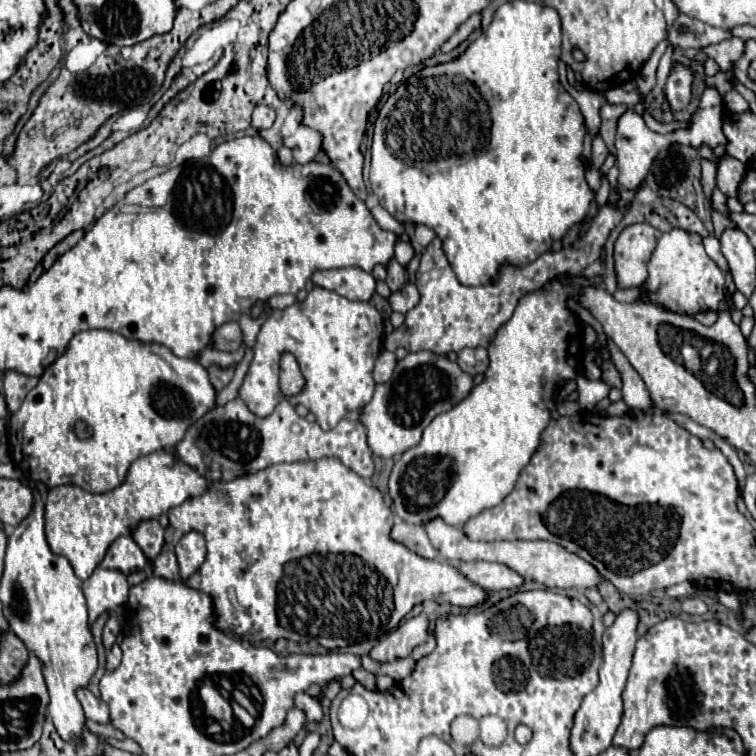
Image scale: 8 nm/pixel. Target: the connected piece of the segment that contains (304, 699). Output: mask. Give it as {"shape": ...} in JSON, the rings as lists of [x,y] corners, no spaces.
{"shape":[[[296,694],[294,706],[304,710],[310,722],[320,722],[322,720],[322,706],[320,706],[320,702],[316,698],[312,698],[308,694]]]}

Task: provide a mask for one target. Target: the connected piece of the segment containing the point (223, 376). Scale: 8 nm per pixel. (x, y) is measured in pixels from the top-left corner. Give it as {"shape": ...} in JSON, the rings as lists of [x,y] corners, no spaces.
{"shape":[[[212,364],[212,366],[208,368],[208,374],[210,374],[210,378],[212,378],[212,386],[214,386],[216,390],[222,390],[222,388],[232,380],[234,366],[230,366],[230,368],[220,368],[220,366]]]}

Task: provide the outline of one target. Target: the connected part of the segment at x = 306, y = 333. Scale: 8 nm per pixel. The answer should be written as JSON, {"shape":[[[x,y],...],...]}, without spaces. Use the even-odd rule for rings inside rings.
{"shape":[[[314,286],[304,302],[294,302],[284,310],[272,310],[264,320],[256,338],[254,360],[238,390],[238,398],[242,398],[248,410],[258,418],[268,416],[280,402],[280,356],[290,352],[296,356],[302,376],[306,378],[304,390],[296,394],[292,402],[304,404],[316,416],[316,422],[324,430],[330,430],[350,410],[358,410],[370,402],[374,394],[372,368],[380,346],[382,316],[370,302],[352,302],[332,290]],[[354,314],[362,314],[364,318],[354,322]]]}

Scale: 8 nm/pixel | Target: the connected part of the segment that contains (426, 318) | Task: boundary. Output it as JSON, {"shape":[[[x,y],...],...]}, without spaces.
{"shape":[[[612,190],[608,202],[594,216],[588,232],[580,240],[576,240],[570,248],[562,248],[560,252],[546,252],[524,268],[504,266],[498,278],[486,286],[474,286],[474,288],[462,286],[456,280],[442,252],[442,242],[434,238],[426,246],[420,260],[418,274],[416,274],[416,288],[420,292],[420,302],[406,312],[404,324],[386,336],[384,348],[394,352],[398,346],[404,346],[408,352],[430,350],[434,354],[460,352],[462,348],[478,348],[478,346],[488,348],[488,344],[496,336],[496,330],[510,320],[522,296],[542,290],[548,282],[560,276],[580,276],[586,266],[600,260],[608,234],[618,226],[618,222],[624,216],[624,208],[618,206],[618,200],[620,200],[620,194]]]}

